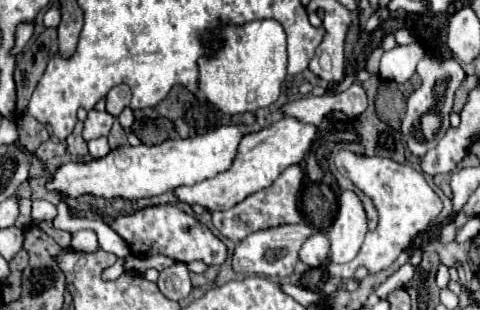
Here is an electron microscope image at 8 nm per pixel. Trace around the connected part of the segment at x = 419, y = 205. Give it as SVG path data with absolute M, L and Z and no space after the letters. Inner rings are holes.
M340 150L336 154L336 166L338 170L348 176L366 196L372 198L376 210L378 210L378 226L374 232L366 234L366 240L360 248L360 254L350 264L328 264L328 274L336 278L352 278L358 266L366 266L368 272L380 272L388 268L396 256L410 246L412 238L424 232L432 220L442 212L443 203L438 194L428 186L422 172L416 172L410 164L398 164L390 158L380 156L358 156L348 150Z

